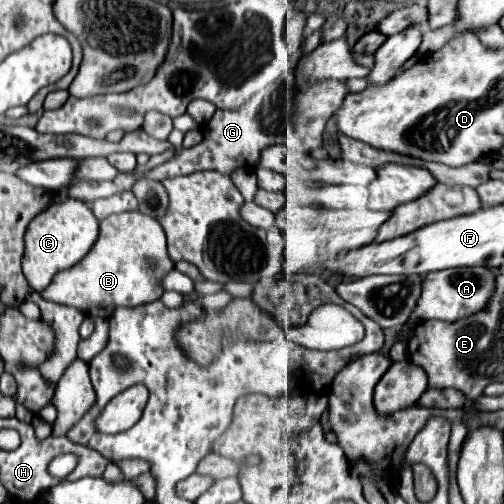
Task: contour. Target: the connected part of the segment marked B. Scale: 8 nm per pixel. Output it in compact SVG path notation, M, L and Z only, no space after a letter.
M137 210L121 212L101 220L99 238L91 252L73 268L57 272L51 284L39 294L45 300L75 306L87 316L111 318L113 310L119 306L139 306L159 300L163 294L159 282L169 268L173 268L173 262L167 254L161 224Z

